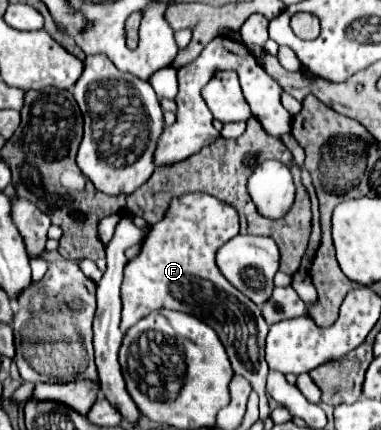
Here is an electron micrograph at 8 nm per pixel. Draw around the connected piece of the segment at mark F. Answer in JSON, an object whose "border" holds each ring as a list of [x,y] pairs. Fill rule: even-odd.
{"border":[[[190,193],[174,199],[166,217],[150,227],[140,255],[124,267],[120,329],[126,333],[140,317],[162,307],[196,315],[218,333],[234,373],[246,377],[252,389],[262,397],[266,395],[268,375],[264,359],[268,325],[260,309],[224,279],[214,261],[218,247],[238,235],[238,229],[236,209],[212,195]]]}

